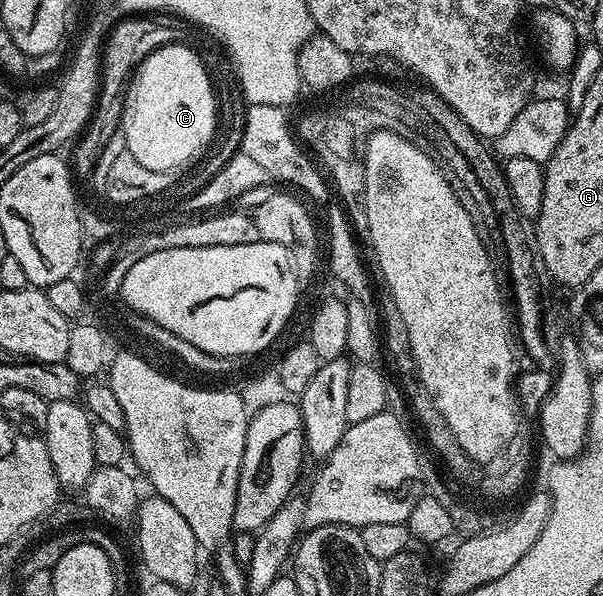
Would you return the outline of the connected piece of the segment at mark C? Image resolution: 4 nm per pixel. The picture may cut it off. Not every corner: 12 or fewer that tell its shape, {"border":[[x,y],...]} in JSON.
{"border":[[204,57],[145,58],[121,140],[148,170],[192,163],[215,133]]}

